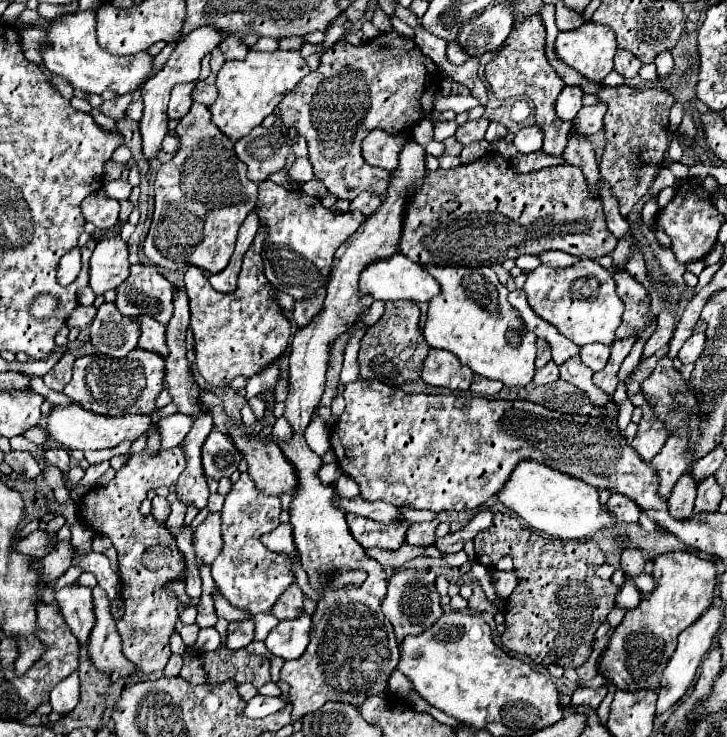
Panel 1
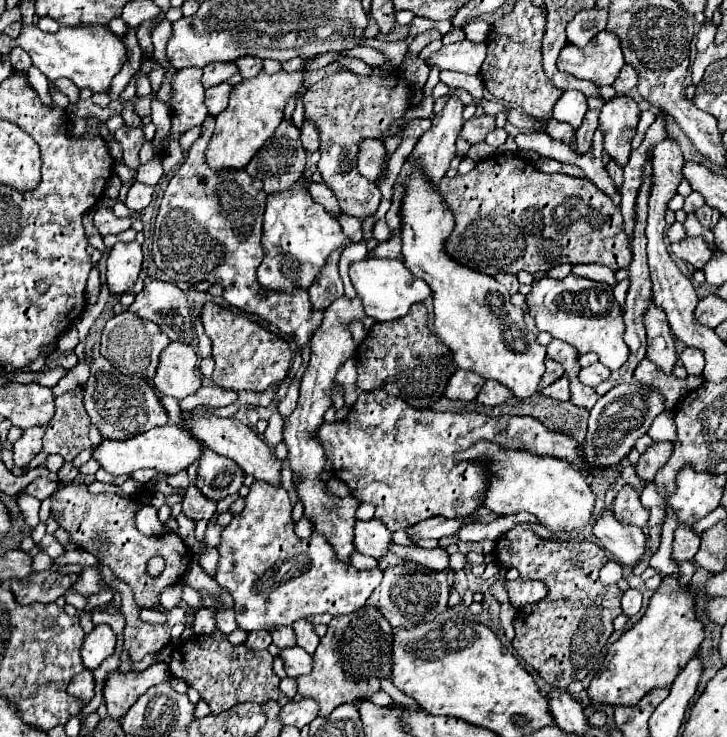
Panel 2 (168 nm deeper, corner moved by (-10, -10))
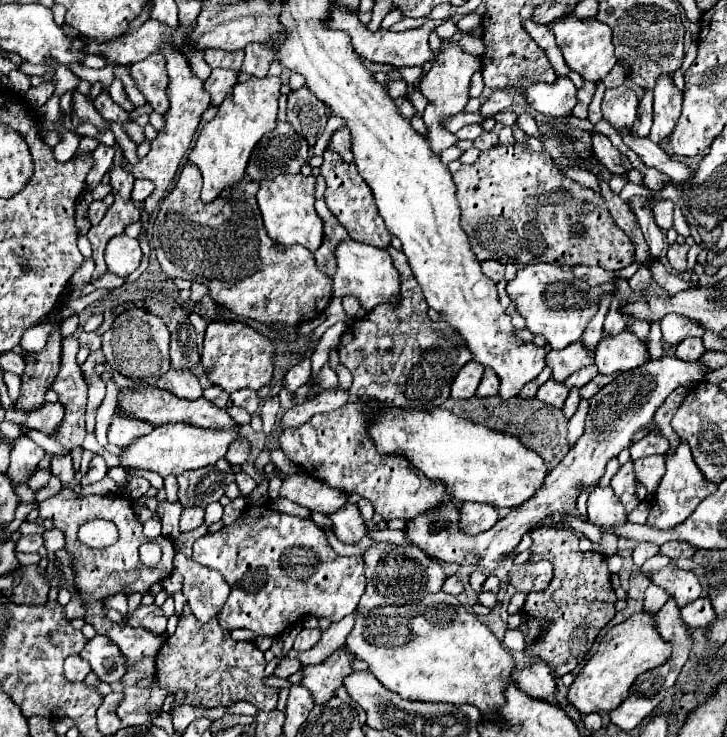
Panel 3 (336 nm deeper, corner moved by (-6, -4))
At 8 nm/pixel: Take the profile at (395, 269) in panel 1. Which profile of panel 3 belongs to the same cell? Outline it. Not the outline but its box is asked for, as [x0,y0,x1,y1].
[333,240,399,312]

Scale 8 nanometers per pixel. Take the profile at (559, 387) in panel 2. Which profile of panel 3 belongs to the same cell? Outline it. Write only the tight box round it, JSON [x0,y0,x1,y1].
[537,380,569,408]

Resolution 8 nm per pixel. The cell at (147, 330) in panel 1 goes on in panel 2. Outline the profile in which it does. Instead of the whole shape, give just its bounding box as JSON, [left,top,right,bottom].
[153,342,201,400]

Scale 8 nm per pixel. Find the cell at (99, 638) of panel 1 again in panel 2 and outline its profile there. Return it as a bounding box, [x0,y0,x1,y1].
[103,664,169,718]

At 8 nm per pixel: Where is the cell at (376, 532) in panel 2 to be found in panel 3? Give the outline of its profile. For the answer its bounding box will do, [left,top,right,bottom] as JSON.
[329,502,367,542]

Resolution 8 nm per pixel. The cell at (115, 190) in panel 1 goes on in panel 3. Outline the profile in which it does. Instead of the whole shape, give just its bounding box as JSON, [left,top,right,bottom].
[131,180,155,202]

